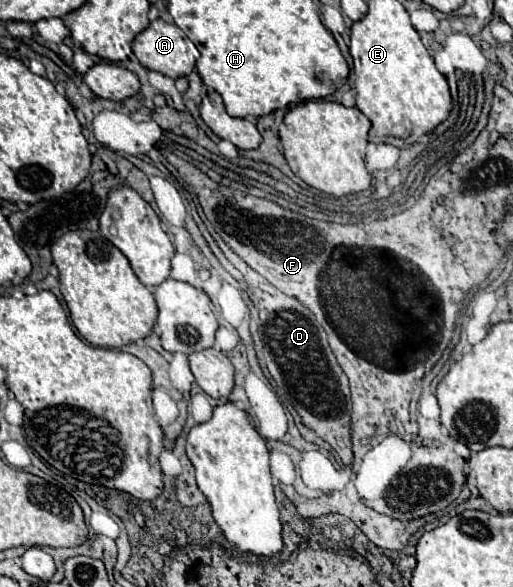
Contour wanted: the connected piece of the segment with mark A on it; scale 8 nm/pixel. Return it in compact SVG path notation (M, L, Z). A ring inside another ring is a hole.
M155 19L143 33L139 33L133 41L133 53L145 69L159 71L171 79L187 77L195 67L200 53L194 43L173 23L165 23L163 19Z

